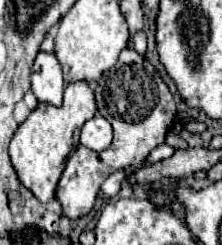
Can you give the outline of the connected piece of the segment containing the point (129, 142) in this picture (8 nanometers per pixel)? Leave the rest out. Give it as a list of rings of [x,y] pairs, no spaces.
[[[123,51],[119,61],[95,81],[95,99],[99,113],[113,127],[113,143],[105,151],[75,149],[57,185],[57,199],[63,205],[63,215],[79,219],[93,209],[103,181],[117,169],[129,167],[149,157],[149,153],[165,143],[165,137],[175,121],[175,101],[163,79],[149,79],[145,59],[137,51]]]

